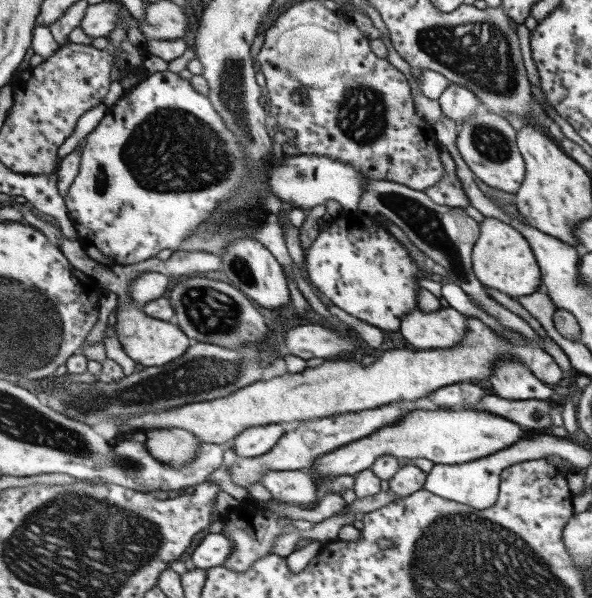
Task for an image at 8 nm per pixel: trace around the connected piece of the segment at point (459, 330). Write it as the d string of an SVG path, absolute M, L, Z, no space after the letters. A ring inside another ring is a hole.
M448 306L424 312L420 308L405 313L399 334L418 350L461 345L467 335L467 316Z

